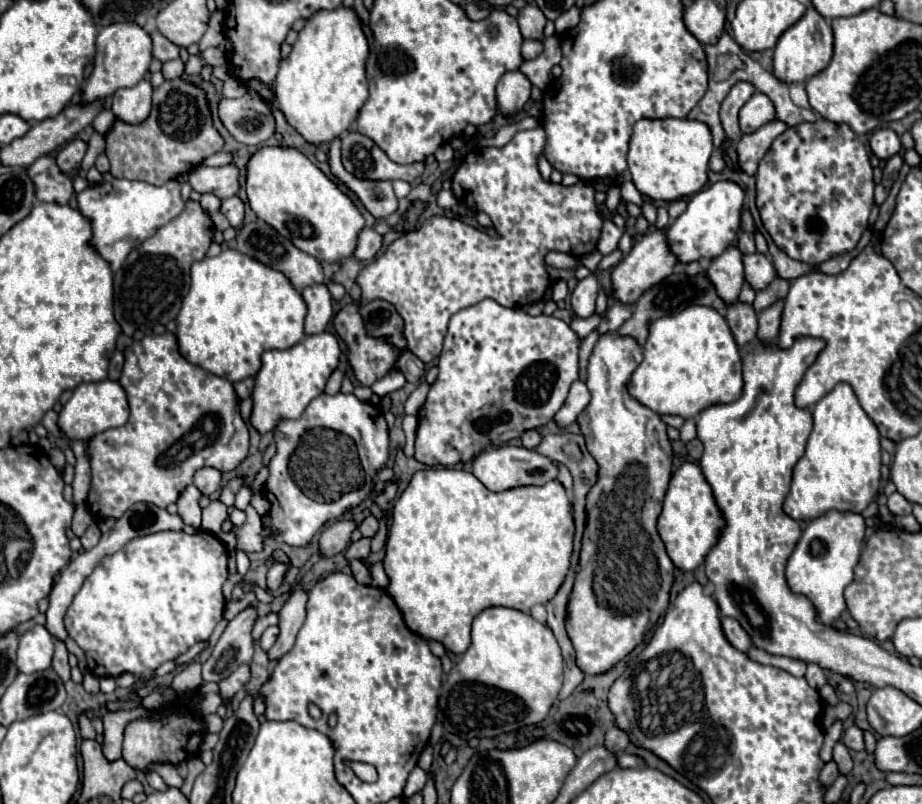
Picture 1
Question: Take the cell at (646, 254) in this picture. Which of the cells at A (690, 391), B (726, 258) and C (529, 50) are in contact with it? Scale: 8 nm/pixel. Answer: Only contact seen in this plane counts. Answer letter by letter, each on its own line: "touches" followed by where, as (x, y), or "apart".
A: apart
B: apart
C: apart

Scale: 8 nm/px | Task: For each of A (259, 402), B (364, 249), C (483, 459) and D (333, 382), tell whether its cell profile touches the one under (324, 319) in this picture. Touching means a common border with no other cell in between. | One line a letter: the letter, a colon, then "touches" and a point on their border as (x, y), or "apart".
A: touches (315, 332)
B: apart
C: apart
D: apart

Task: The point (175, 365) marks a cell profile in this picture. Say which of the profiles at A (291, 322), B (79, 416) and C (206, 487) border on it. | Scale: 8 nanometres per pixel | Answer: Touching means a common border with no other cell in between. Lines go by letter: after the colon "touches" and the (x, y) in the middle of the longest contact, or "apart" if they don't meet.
A: touches (197, 364)
B: touches (128, 417)
C: touches (205, 466)

